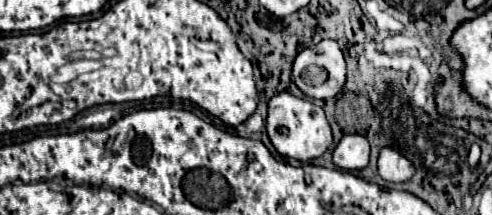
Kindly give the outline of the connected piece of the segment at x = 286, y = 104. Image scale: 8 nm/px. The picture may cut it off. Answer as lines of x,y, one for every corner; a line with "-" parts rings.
277,94
269,100
267,134
269,134
269,140
273,142
275,150
281,156
289,156
289,158
295,158
301,162
321,156
333,144
331,128
325,118
323,108
311,104
305,98
297,98
293,94

